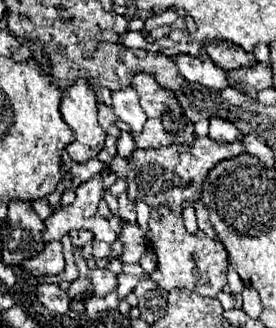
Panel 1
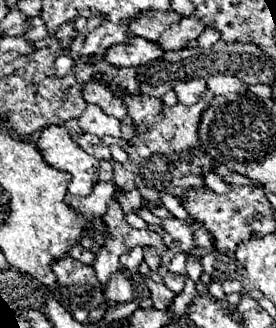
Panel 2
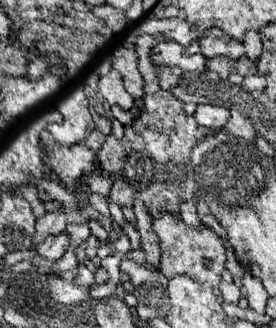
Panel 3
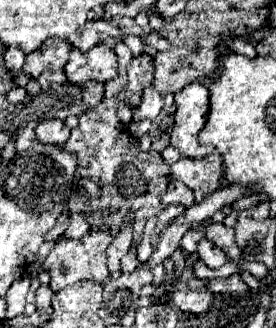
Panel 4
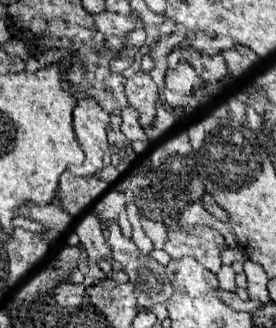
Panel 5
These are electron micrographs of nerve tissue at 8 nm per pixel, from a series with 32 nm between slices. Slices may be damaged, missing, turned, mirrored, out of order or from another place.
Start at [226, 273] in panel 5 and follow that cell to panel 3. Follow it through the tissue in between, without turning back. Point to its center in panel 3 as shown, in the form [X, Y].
[230, 292]

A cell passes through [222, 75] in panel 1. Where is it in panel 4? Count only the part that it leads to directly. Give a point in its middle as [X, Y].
[100, 64]

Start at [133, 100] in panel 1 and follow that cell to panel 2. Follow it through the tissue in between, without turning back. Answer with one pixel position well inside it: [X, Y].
[94, 121]

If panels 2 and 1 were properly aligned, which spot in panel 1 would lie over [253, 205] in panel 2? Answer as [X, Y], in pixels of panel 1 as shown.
[209, 262]

